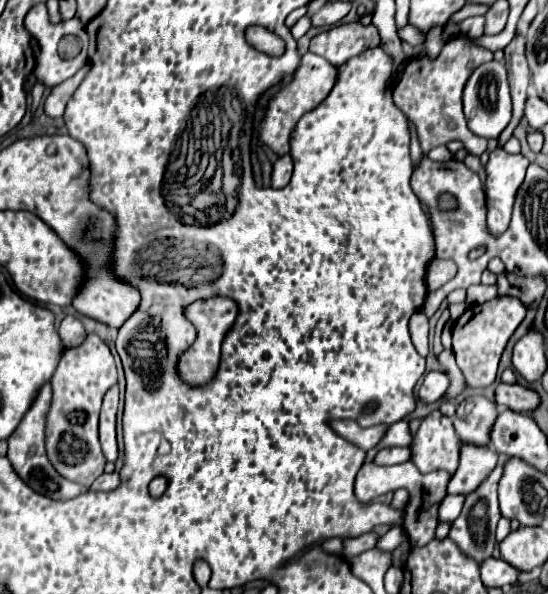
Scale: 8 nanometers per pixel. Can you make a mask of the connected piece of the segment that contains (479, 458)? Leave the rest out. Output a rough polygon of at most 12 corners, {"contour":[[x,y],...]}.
{"contour":[[461,444],[449,494],[473,492],[499,456],[489,446]]}

